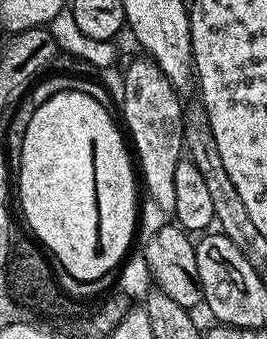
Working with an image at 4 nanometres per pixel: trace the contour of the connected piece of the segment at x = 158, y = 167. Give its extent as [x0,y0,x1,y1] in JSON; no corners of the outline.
[122,58,185,214]

